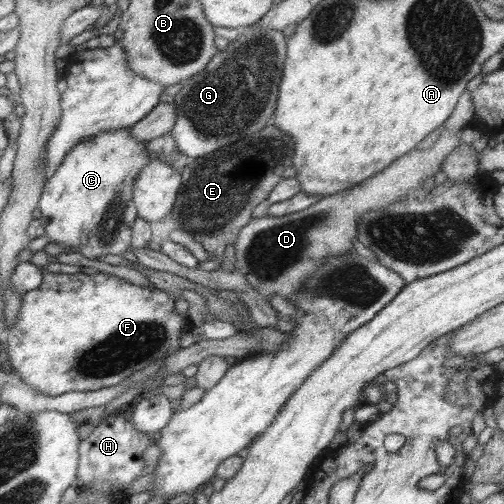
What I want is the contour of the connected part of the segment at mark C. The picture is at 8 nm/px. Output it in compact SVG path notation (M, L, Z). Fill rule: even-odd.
M129 128L103 131L79 139L66 153L53 176L44 182L37 209L41 211L40 221L44 224L44 236L48 242L59 244L69 252L79 252L85 258L94 259L105 254L123 254L130 249L131 226L137 218L132 202L133 181L139 170L149 163L145 151L147 141L136 141Z

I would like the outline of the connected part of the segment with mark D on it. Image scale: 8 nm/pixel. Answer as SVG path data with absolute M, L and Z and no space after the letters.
M442 129L433 145L417 151L413 148L398 156L381 172L373 174L361 184L353 186L348 194L335 193L325 196L319 202L285 216L261 216L251 218L245 227L239 230L234 242L234 268L243 273L245 280L269 300L273 294L279 294L284 300L294 293L300 284L318 267L325 257L342 255L355 250L353 241L357 238L356 220L369 212L385 208L387 204L405 198L411 188L421 188L427 178L441 170L444 156L460 143L459 132Z

